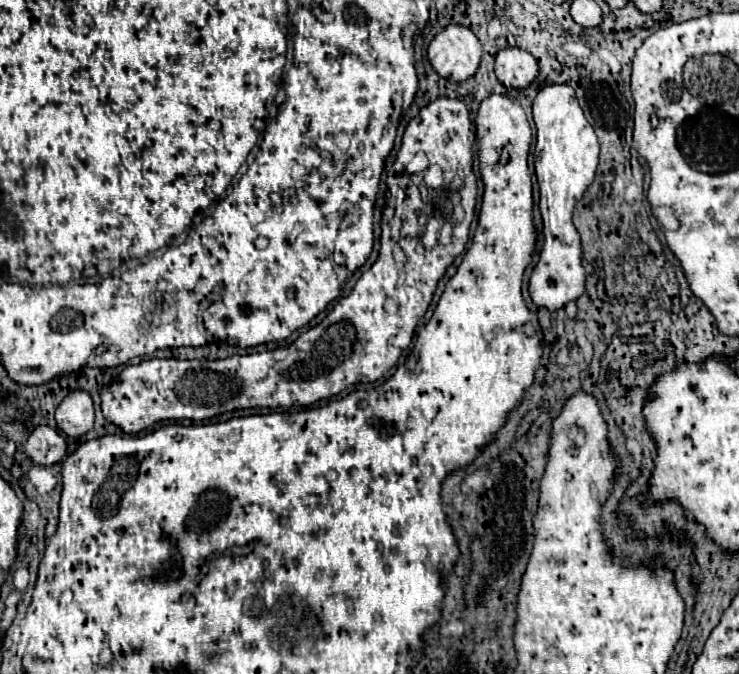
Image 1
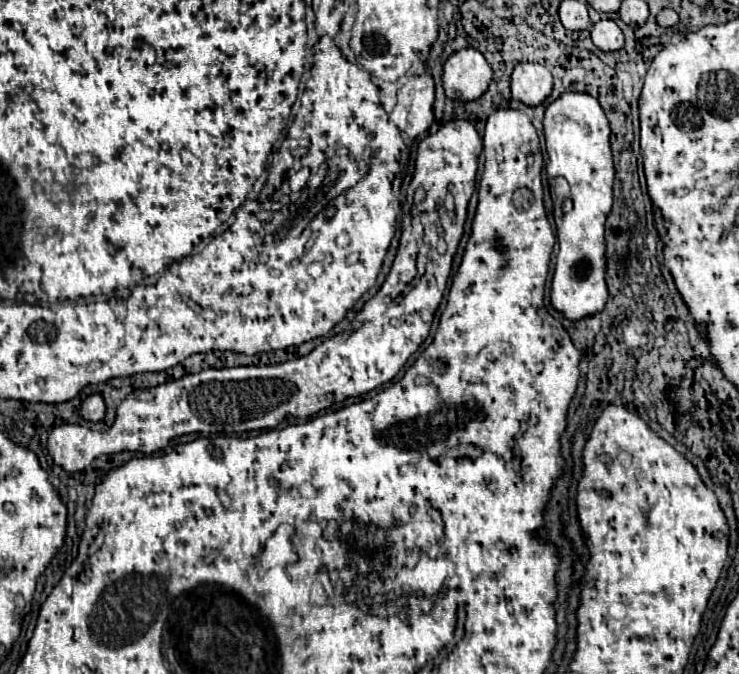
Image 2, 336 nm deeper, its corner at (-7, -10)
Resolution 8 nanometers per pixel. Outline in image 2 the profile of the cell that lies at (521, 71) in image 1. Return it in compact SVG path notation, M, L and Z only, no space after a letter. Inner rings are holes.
M517 64L511 74L513 98L527 104L539 106L553 90L553 76L541 64Z

